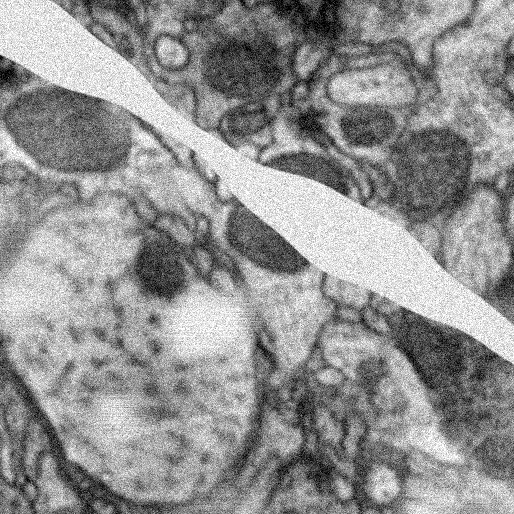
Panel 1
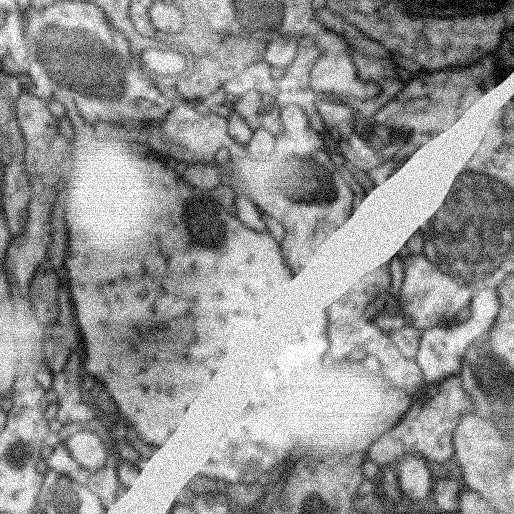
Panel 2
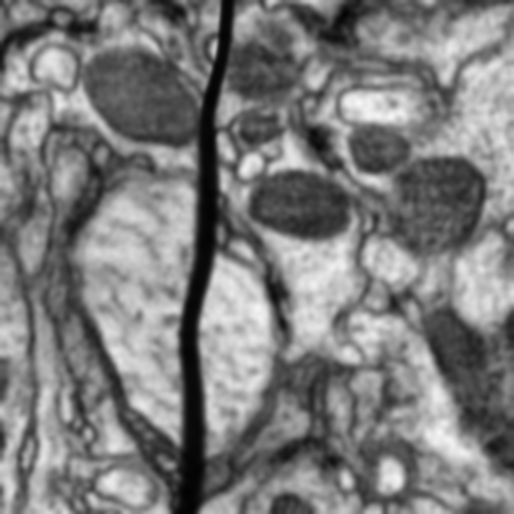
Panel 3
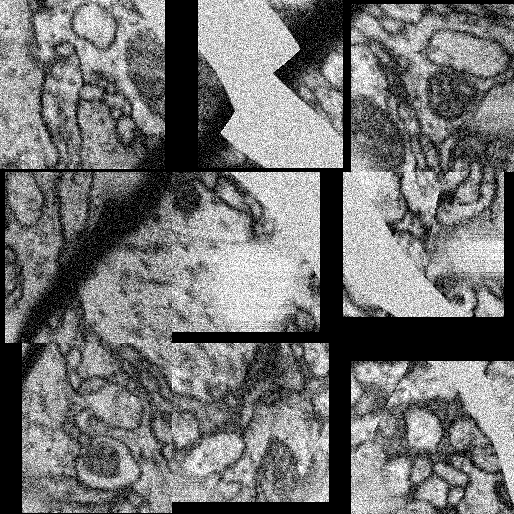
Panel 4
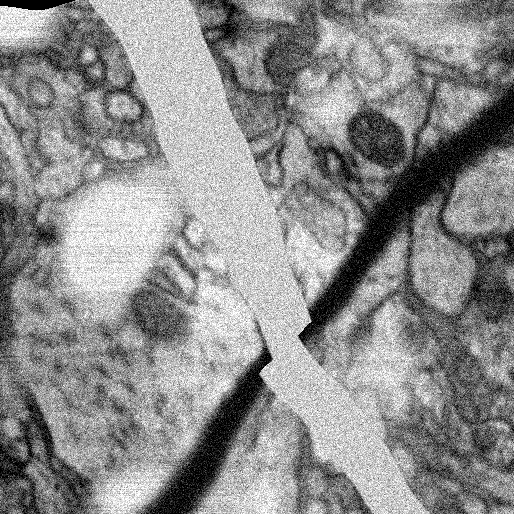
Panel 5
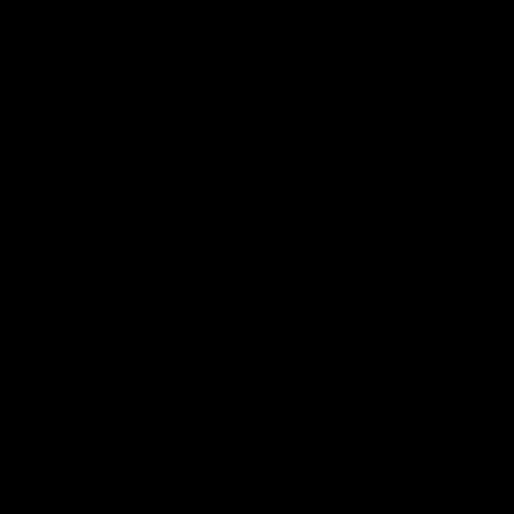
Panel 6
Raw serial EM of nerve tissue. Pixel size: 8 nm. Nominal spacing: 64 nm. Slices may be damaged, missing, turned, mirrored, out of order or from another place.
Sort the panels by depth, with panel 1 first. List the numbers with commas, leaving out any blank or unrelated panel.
1, 3, 4, 2, 5

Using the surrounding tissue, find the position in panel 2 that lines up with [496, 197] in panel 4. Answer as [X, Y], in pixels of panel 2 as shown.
[493, 316]

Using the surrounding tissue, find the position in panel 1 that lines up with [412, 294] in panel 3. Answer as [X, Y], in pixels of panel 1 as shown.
[381, 314]

